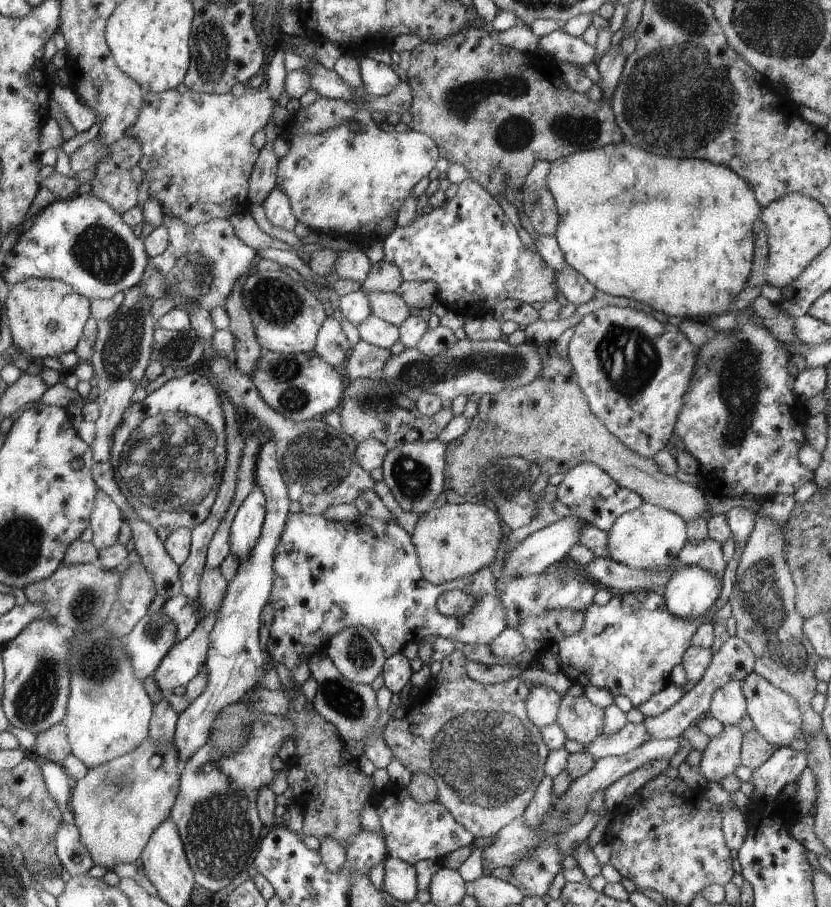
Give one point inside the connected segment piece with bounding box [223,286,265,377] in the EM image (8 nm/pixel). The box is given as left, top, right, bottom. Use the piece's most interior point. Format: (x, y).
(248, 354)

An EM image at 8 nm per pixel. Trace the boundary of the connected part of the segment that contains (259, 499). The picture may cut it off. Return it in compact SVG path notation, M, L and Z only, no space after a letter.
M254 484L253 492L237 511L232 526L233 554L238 560L246 560L261 539L269 498L262 492L262 486Z

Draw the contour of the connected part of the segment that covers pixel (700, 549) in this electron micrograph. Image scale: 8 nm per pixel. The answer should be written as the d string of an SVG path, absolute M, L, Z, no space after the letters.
M710 537L698 544L687 542L686 546L680 550L676 561L688 561L700 566L700 568L708 570L710 574L714 574L721 583L723 582L727 560L724 557L722 546Z

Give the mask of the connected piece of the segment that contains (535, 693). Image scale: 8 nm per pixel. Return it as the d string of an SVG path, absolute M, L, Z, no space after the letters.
M530 686L526 711L530 722L539 729L557 723L557 714L563 698L548 686Z

